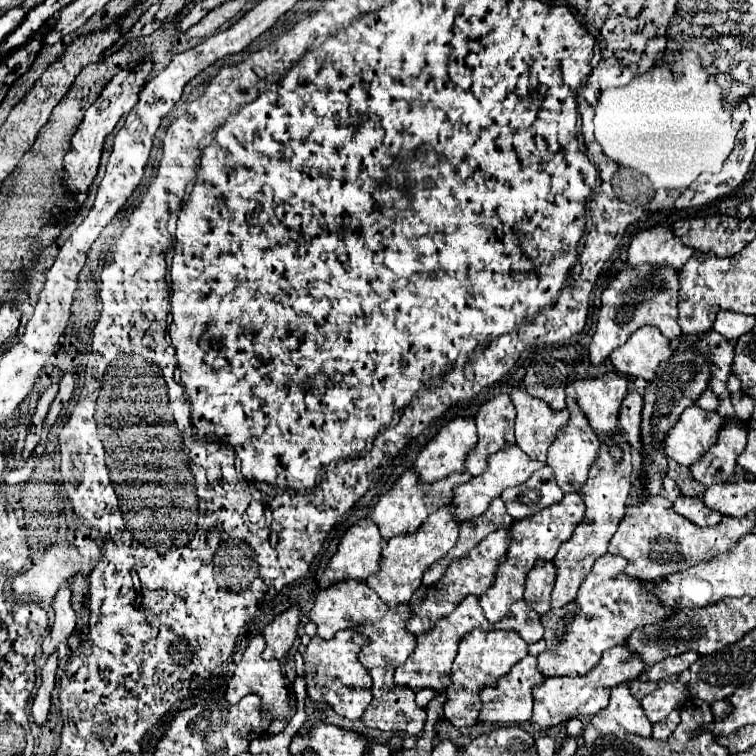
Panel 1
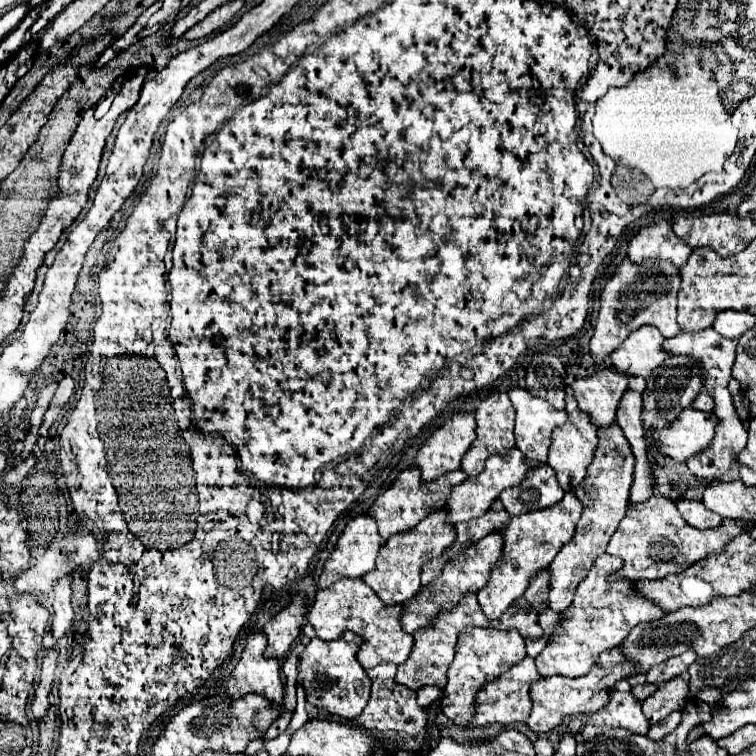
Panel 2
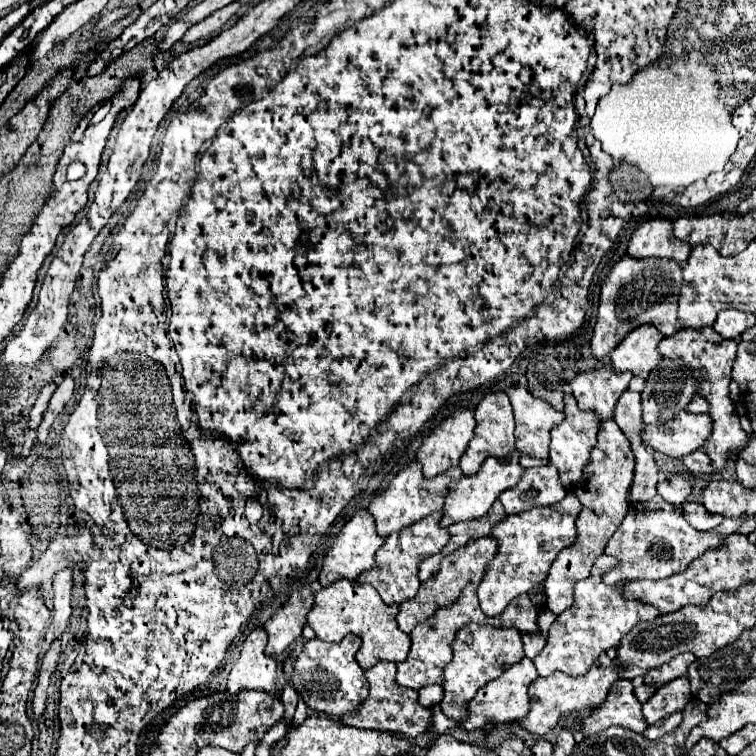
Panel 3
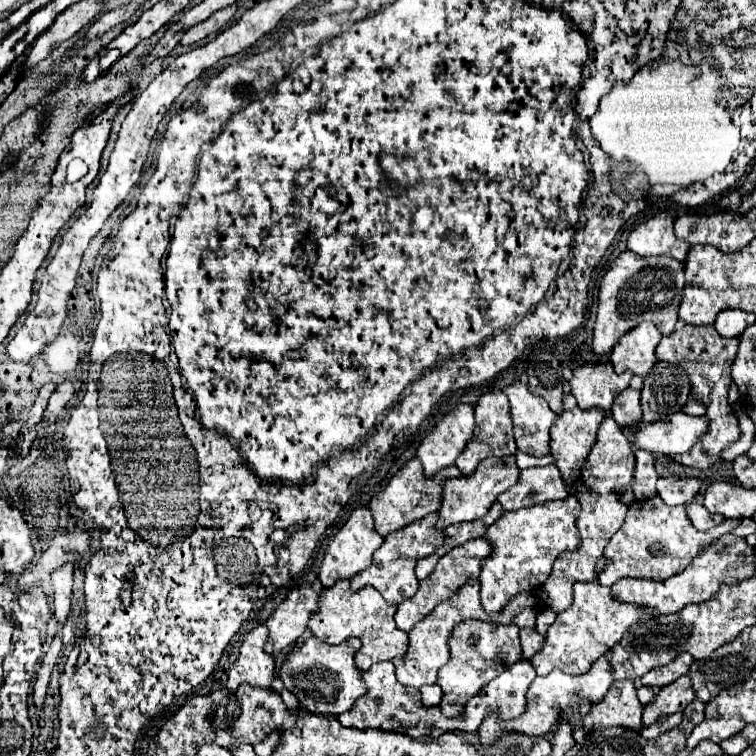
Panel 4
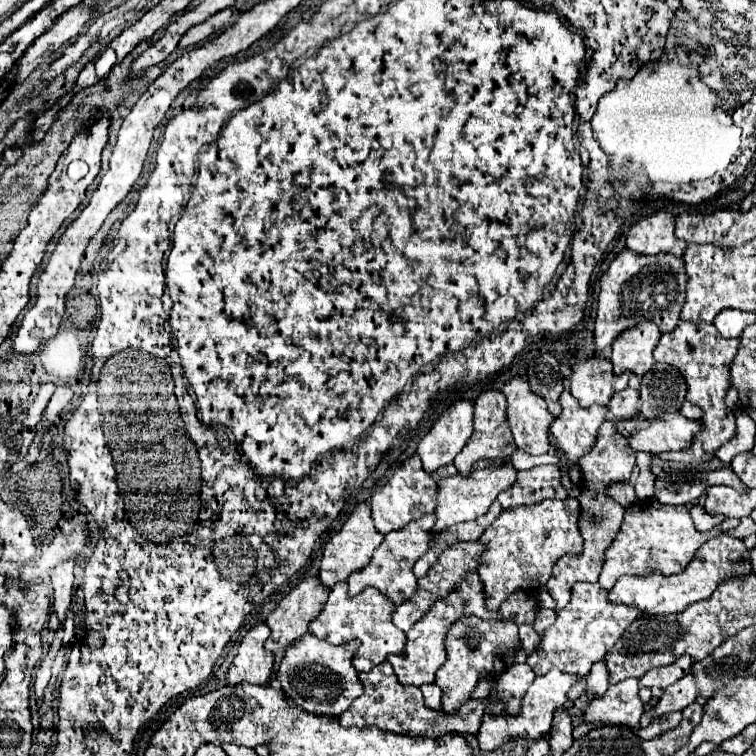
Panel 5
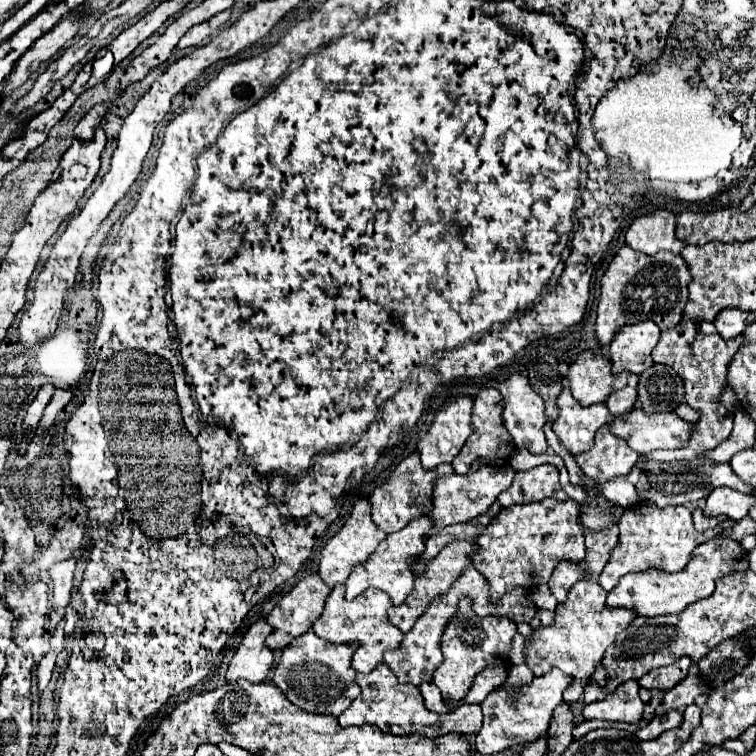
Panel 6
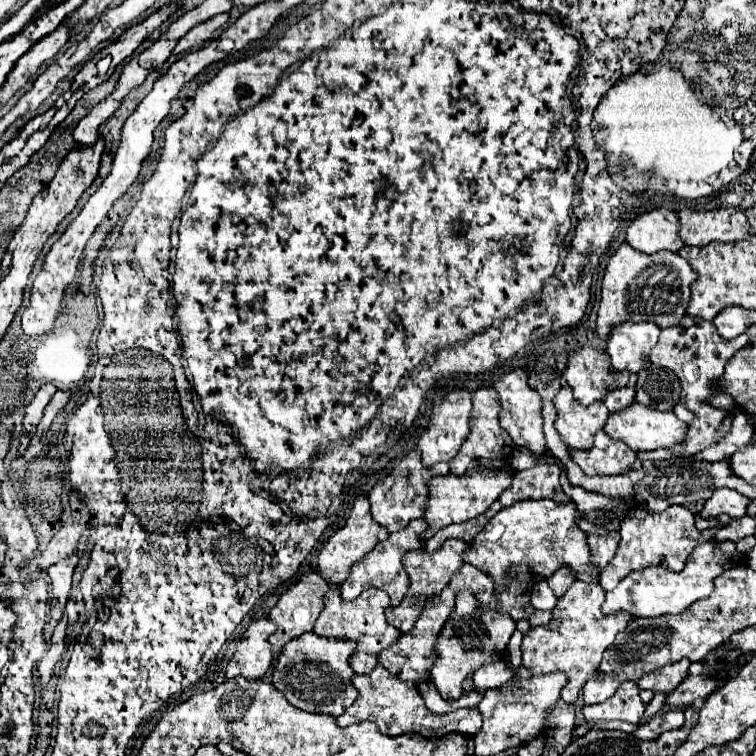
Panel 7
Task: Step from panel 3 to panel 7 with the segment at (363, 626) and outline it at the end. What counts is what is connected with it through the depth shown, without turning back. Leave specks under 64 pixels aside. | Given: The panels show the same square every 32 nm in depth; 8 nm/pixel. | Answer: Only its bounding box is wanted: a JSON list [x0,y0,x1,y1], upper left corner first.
[314,588,400,674]

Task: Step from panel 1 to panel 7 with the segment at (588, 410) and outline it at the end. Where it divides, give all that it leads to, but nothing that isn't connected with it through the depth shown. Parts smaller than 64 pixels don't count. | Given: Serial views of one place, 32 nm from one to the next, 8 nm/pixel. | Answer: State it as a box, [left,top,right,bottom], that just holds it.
[564,346,628,406]

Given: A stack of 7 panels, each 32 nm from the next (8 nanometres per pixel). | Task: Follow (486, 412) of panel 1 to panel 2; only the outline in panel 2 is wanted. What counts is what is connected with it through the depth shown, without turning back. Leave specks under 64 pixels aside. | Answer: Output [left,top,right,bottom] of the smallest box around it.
[462,392,514,476]

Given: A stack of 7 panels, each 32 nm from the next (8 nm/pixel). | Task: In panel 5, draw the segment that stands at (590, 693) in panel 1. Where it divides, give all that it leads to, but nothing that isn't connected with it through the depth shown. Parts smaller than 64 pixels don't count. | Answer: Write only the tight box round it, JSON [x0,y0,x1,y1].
[476,660,608,752]

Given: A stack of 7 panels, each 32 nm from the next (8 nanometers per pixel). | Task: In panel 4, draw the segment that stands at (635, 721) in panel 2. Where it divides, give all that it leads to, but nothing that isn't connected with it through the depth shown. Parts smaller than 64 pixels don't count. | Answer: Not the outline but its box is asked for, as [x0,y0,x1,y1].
[584,680,642,730]

